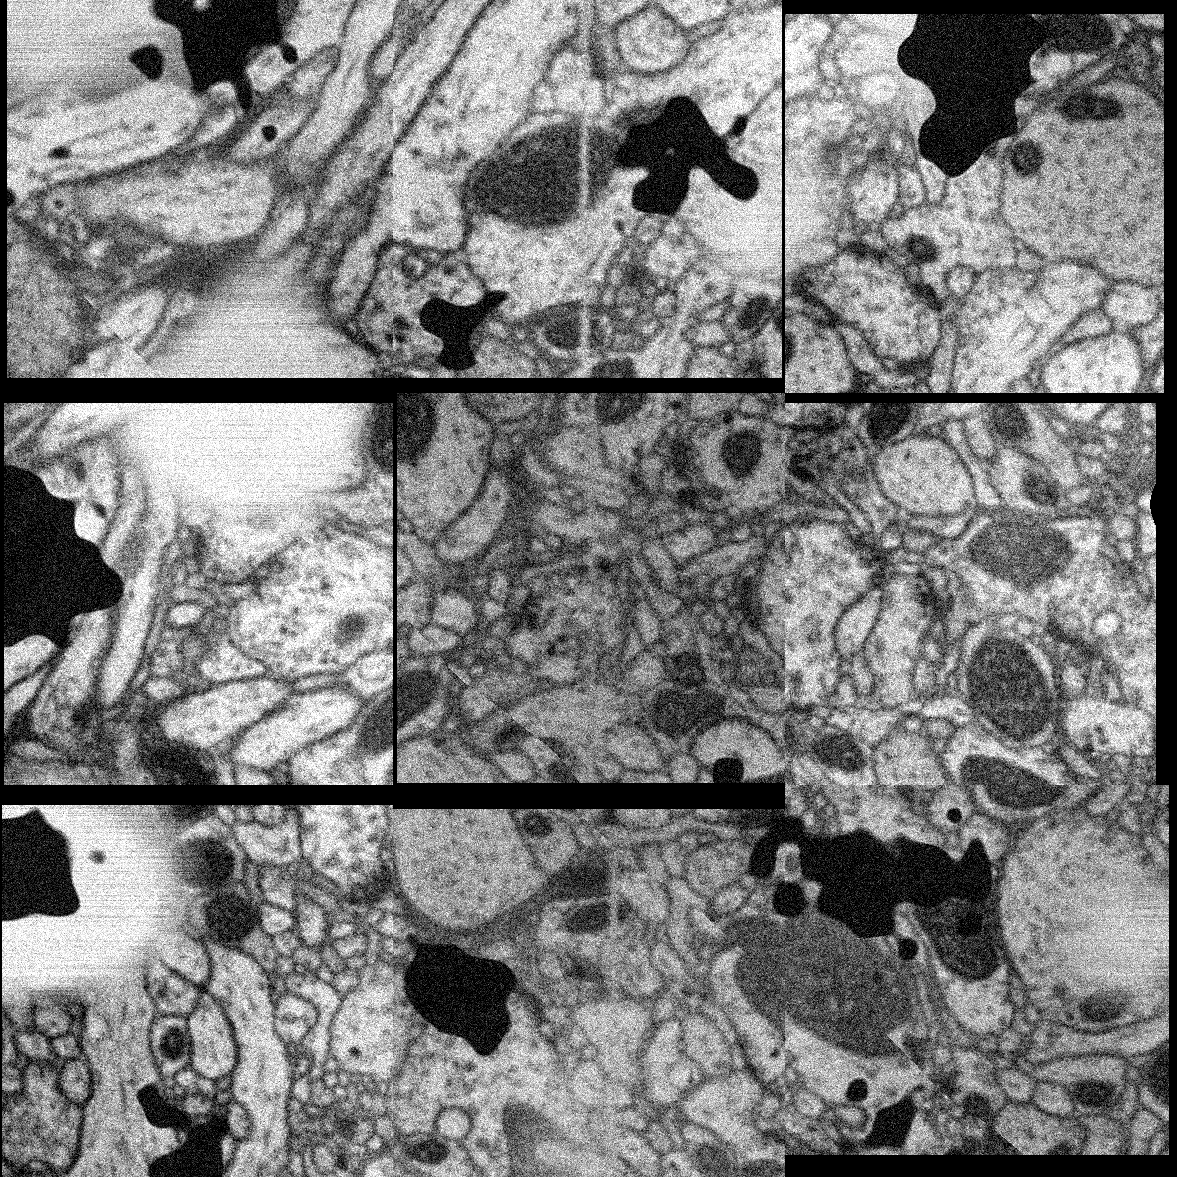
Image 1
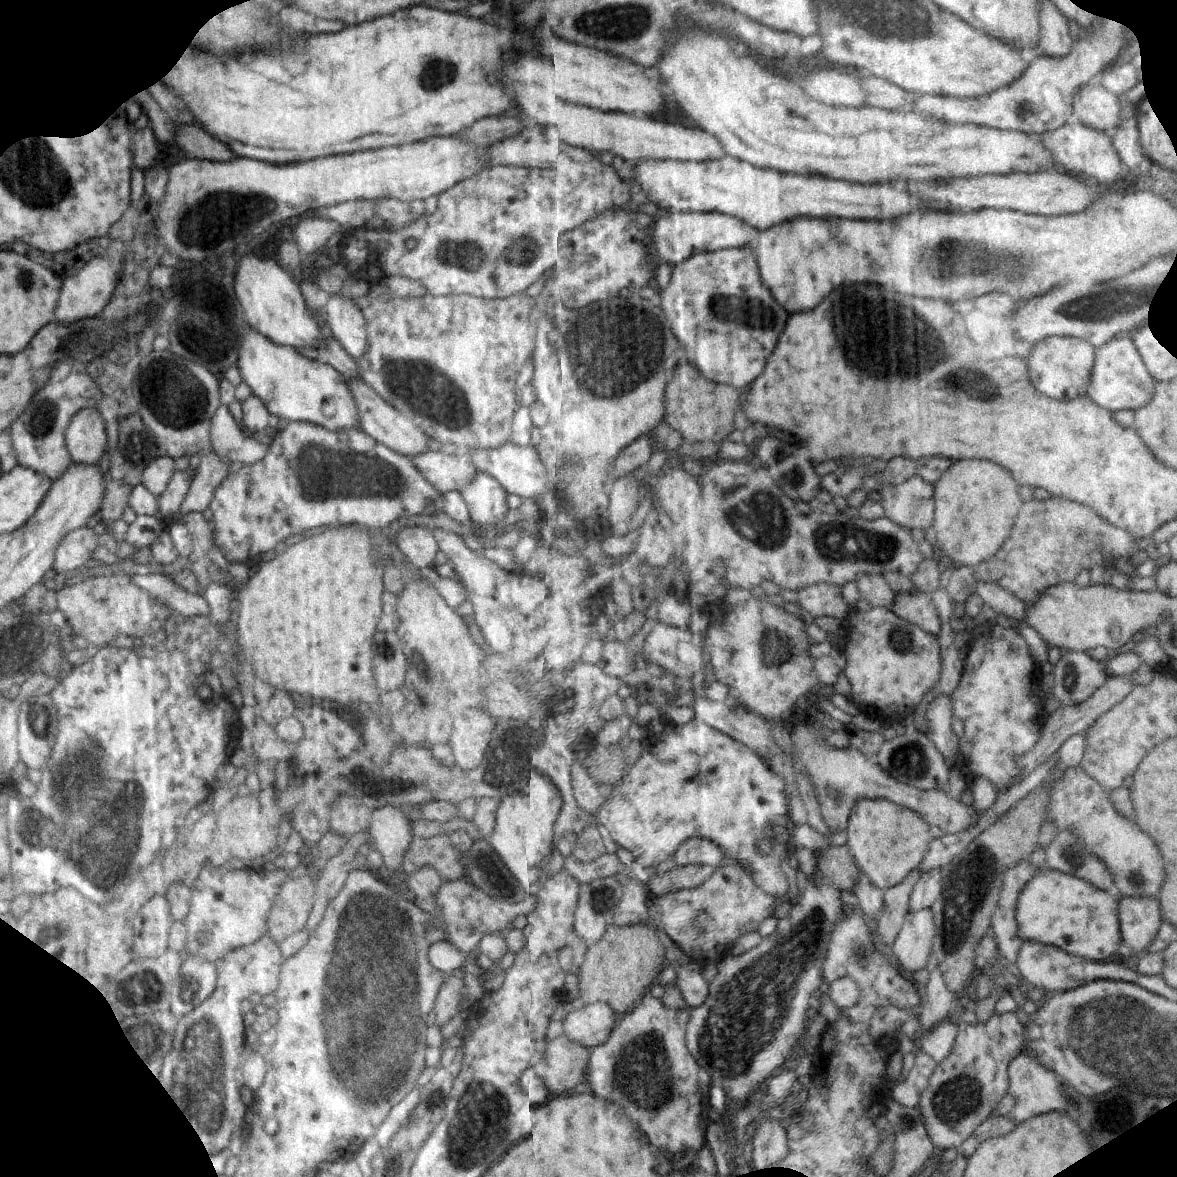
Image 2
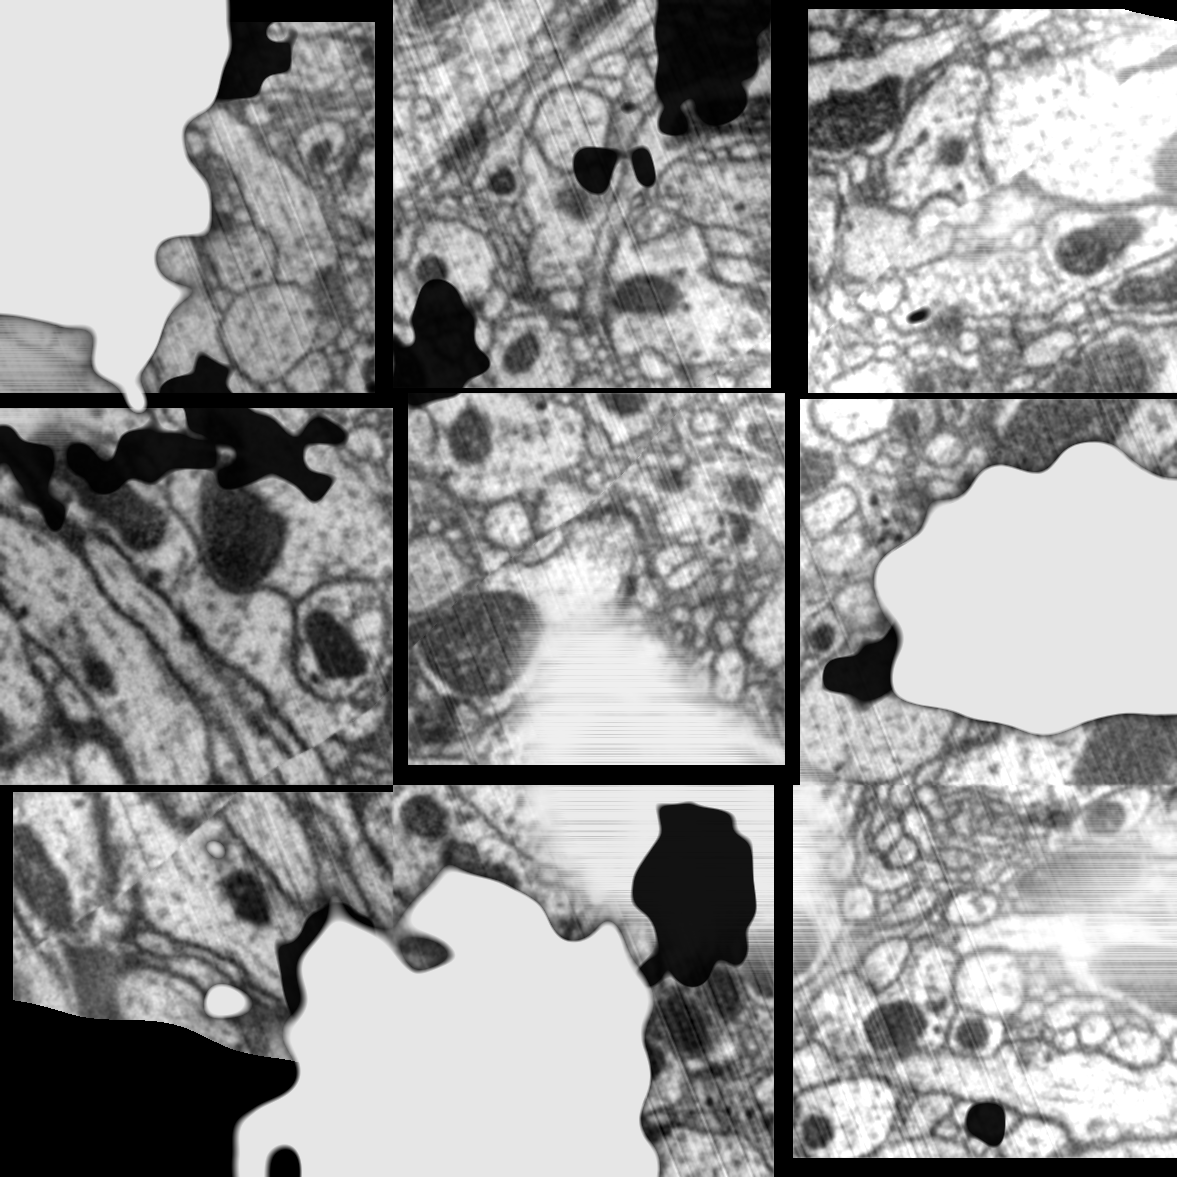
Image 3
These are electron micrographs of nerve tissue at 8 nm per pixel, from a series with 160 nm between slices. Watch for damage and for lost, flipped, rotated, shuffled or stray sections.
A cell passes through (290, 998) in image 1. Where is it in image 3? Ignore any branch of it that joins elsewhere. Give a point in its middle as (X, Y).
(974, 907)

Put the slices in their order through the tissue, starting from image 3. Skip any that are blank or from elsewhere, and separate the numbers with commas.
3, 2, 1

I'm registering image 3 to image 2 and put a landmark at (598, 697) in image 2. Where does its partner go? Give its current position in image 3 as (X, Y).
(729, 407)

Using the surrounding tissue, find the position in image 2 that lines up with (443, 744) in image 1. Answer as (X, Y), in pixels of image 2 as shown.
(378, 541)

